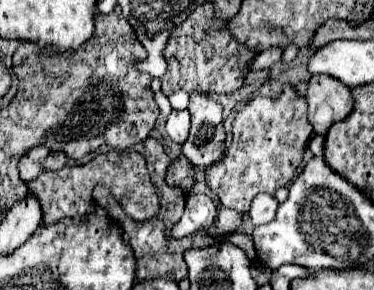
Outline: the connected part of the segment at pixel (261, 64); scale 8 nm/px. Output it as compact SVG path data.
M271 46L271 48L267 48L267 50L263 50L257 58L255 58L255 62L251 64L251 68L253 70L263 70L263 68L271 68L273 64L277 64L277 62L281 62L281 56L283 56L283 48L277 48L277 46Z

